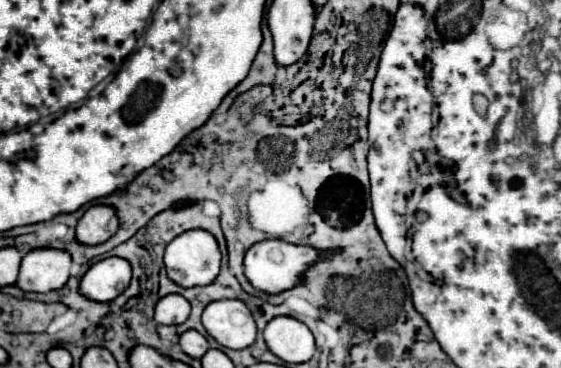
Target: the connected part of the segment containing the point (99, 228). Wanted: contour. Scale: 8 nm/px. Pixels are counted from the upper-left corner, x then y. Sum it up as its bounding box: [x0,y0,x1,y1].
[77,204,119,246]

